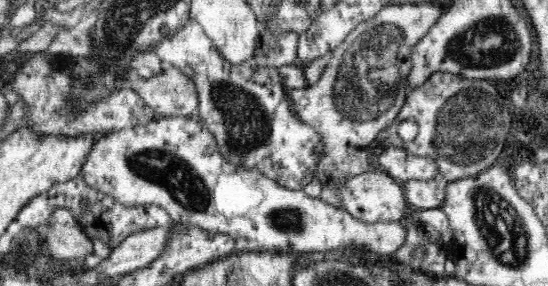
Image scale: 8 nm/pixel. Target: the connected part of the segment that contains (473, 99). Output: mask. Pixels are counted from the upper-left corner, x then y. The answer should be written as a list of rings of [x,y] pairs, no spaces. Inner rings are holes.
[[[433,72],[421,86],[408,94],[396,122],[386,129],[391,146],[403,148],[417,156],[428,156],[439,167],[439,174],[432,181],[411,180],[403,184],[408,204],[421,209],[440,207],[449,181],[479,174],[493,165],[505,146],[511,123],[507,100],[489,81]],[[408,118],[415,119],[419,132],[412,142],[403,142],[398,136],[398,129],[400,123]]]

